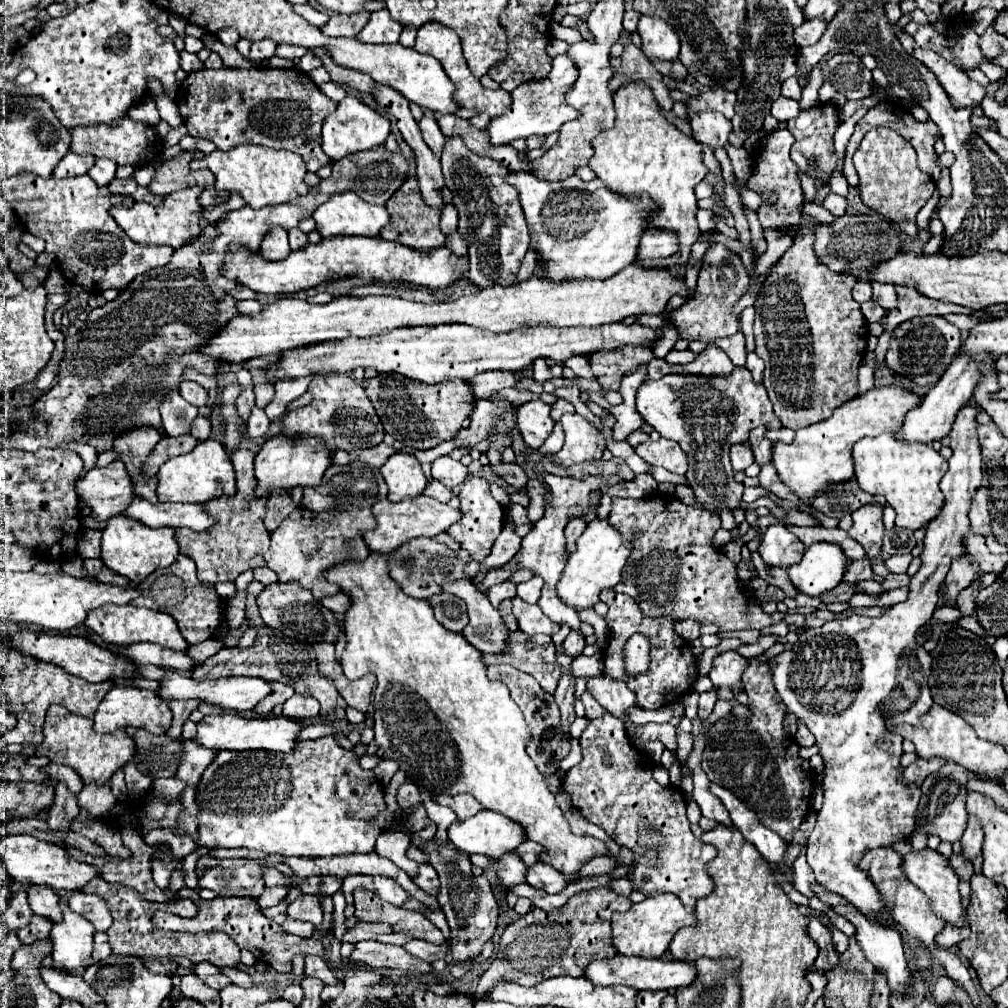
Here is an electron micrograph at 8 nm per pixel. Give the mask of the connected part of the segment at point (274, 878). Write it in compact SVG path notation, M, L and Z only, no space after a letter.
M268 868L268 872L264 872L264 882L268 888L284 888L284 890L292 890L294 884L292 884L292 878L284 876L280 870L276 868Z

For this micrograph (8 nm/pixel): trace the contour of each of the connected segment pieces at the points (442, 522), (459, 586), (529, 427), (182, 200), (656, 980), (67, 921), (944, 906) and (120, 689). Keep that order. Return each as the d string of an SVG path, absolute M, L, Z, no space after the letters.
M420 494L416 498L400 500L400 502L380 500L372 506L372 514L376 518L376 528L364 532L364 542L372 552L380 552L380 554L388 554L412 538L420 538L420 536L432 538L438 532L444 532L456 520L460 520L460 510L456 510L444 502L438 502L436 498L424 496L424 494Z
M470 580L444 582L442 590L462 598L468 606L470 622L462 632L464 638L474 648L478 648L482 654L502 652L504 642L508 638L508 630L506 630L502 618L500 618L498 610L486 600L486 596L480 594Z
M542 400L522 404L516 412L516 418L520 434L532 450L540 448L554 428L554 420L550 418L550 404L544 404Z
M184 188L184 190L172 192L172 196L166 196L162 206L136 202L132 208L112 206L110 214L116 220L116 224L126 232L126 236L138 244L164 244L164 246L180 248L196 240L202 232L200 230L202 206L198 204L200 194L202 194L202 188Z
M616 954L608 960L594 960L584 968L584 978L598 986L614 986L624 984L636 990L668 990L688 986L696 978L694 964L678 962L678 960L650 960L650 958L632 958L624 954Z
M62 902L62 924L54 924L50 932L50 940L54 944L54 968L58 972L84 976L84 962L92 956L92 938L94 926Z
M924 848L924 850L920 850L920 852L912 850L912 852L908 852L908 854L902 856L900 868L902 868L902 872L906 874L906 878L908 878L916 888L920 888L920 890L928 896L930 908L932 908L932 912L934 912L936 916L940 916L942 920L948 920L948 922L952 922L952 924L960 924L962 912L964 912L964 908L960 906L960 894L958 894L958 882L960 882L960 880L958 880L958 876L956 876L956 872L950 868L948 858L940 856L940 854L938 854L936 850L932 850L932 848Z
M114 686L108 696L100 702L96 716L94 716L94 730L96 732L114 732L120 728L144 728L152 734L164 734L166 728L172 722L172 712L168 704L160 704L156 696L152 696L152 690L140 690L130 686Z

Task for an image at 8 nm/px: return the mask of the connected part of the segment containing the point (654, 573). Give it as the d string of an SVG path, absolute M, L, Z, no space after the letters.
M644 496L640 500L634 500L634 498L612 498L612 510L610 510L610 524L622 534L622 536L628 536L632 538L632 554L622 570L622 580L614 586L614 592L622 592L622 594L628 594L632 596L638 604L640 604L640 610L646 614L646 616L652 616L652 618L662 618L662 616L670 616L672 620L676 622L682 622L682 620L696 620L700 624L714 624L718 626L722 632L730 632L730 630L744 630L744 628L766 628L766 626L772 626L772 624L778 624L784 620L784 614L782 612L774 612L774 614L766 614L760 606L760 602L746 594L746 590L740 586L740 580L736 576L736 564L722 552L718 550L714 544L712 544L712 536L716 534L716 530L720 528L720 516L714 514L714 512L708 512L708 510L702 510L702 508L696 508L696 506L688 506L684 502L680 502L678 498L664 498L664 496Z

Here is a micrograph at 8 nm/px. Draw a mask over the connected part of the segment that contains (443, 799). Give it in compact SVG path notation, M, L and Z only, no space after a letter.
M458 794L458 796L438 796L436 798L438 804L444 804L448 808L452 808L458 814L458 820L464 820L468 816L474 816L476 812L480 812L480 804L476 804L476 800L468 794Z

